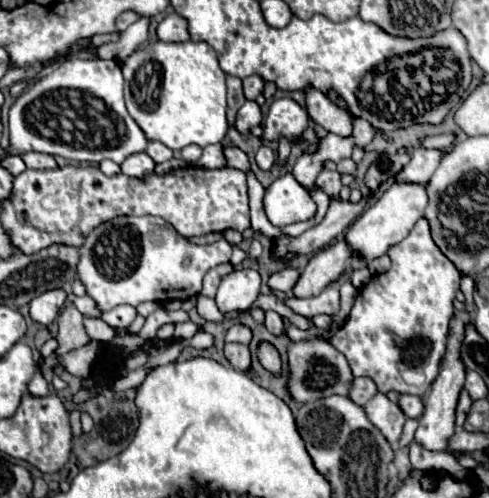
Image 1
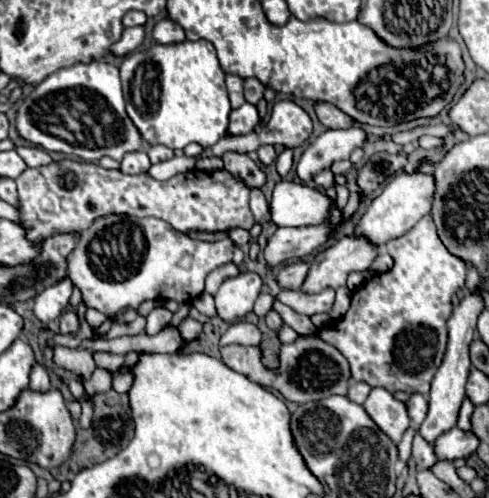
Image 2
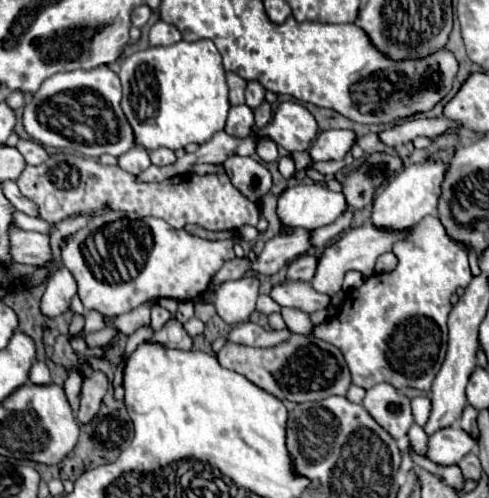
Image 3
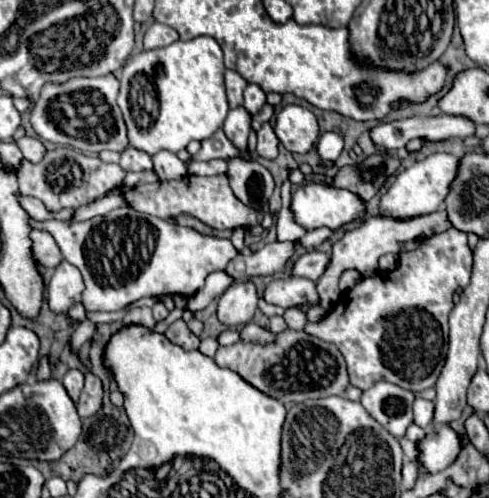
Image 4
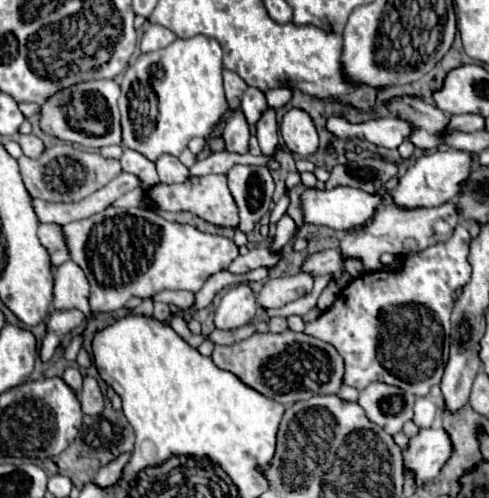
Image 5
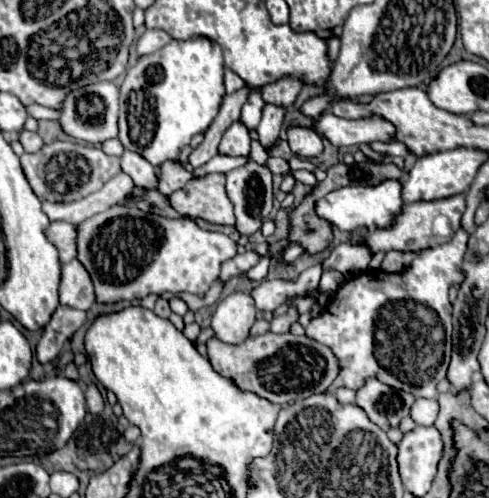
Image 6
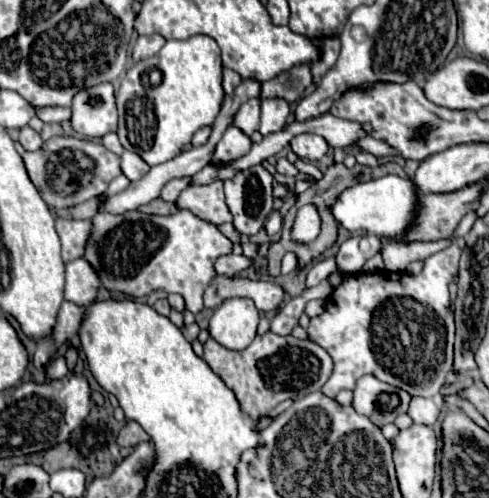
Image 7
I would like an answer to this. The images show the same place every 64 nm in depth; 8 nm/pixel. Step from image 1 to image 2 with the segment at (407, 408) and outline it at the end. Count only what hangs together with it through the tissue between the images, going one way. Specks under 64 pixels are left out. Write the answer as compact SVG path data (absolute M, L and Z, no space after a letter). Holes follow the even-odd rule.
M412 394L406 402L406 408L408 408L408 416L410 416L412 424L418 428L428 412L428 400L422 394Z

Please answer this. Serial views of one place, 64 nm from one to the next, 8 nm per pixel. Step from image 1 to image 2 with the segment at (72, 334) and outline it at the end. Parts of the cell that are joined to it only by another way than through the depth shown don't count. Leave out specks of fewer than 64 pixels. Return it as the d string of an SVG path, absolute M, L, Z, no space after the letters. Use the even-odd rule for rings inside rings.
M66 310L60 316L60 334L76 334L80 330L80 318L74 310Z

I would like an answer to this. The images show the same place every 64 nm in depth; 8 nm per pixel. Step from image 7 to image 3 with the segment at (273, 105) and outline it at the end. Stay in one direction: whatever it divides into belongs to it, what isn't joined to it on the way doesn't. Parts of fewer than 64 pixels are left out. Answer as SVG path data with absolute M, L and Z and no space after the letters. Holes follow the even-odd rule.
M260 140L256 154L264 160L264 162L276 162L278 160L278 148L272 140Z

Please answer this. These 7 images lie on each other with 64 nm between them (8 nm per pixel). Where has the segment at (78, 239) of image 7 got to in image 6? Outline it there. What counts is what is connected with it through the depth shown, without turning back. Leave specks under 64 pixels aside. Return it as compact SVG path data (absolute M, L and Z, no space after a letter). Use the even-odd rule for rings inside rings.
M52 222L48 226L48 240L52 240L52 244L56 244L62 264L76 258L76 230L72 224Z

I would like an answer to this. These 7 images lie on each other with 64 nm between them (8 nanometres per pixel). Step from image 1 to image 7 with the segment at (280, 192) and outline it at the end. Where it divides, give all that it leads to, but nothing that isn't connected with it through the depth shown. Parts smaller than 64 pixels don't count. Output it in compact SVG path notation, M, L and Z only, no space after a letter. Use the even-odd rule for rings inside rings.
M384 176L378 180L370 180L370 182L362 182L352 188L346 188L330 208L332 208L334 220L348 232L366 230L370 234L394 240L394 238L400 238L410 226L416 212L416 202L418 202L418 196L414 192L414 184L410 178Z

